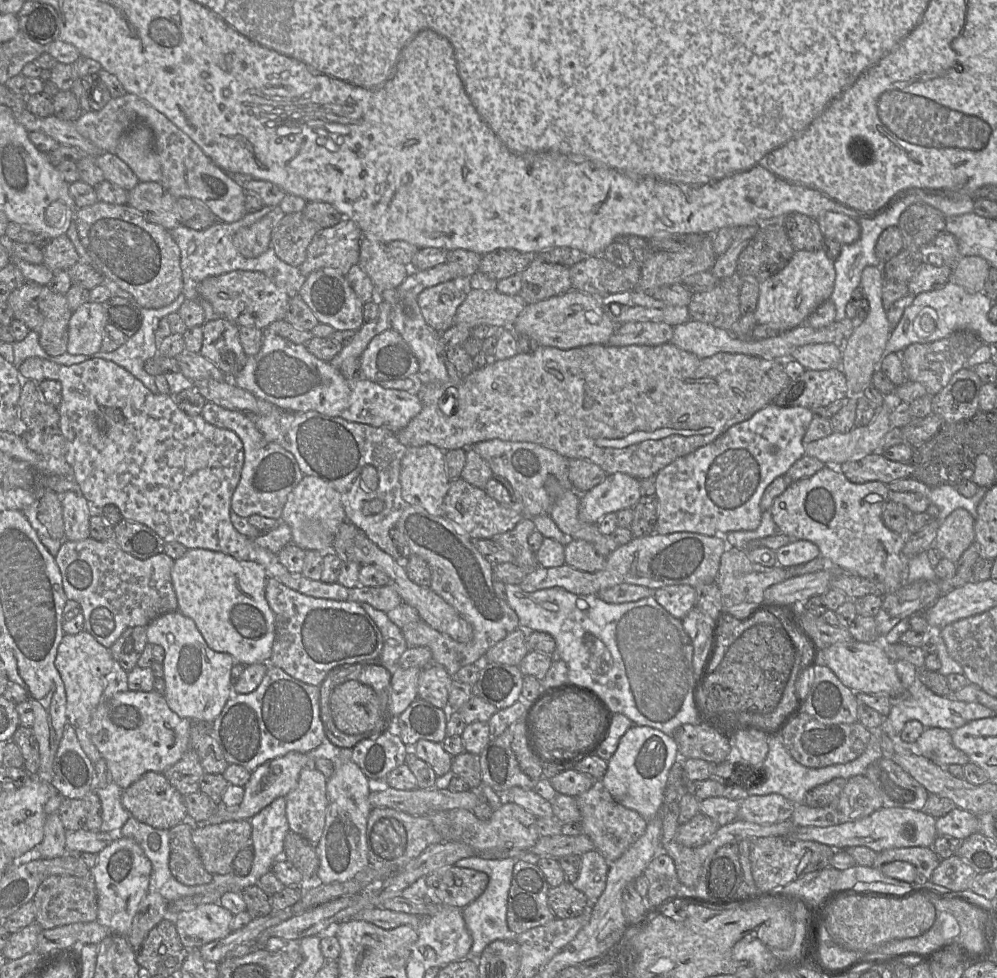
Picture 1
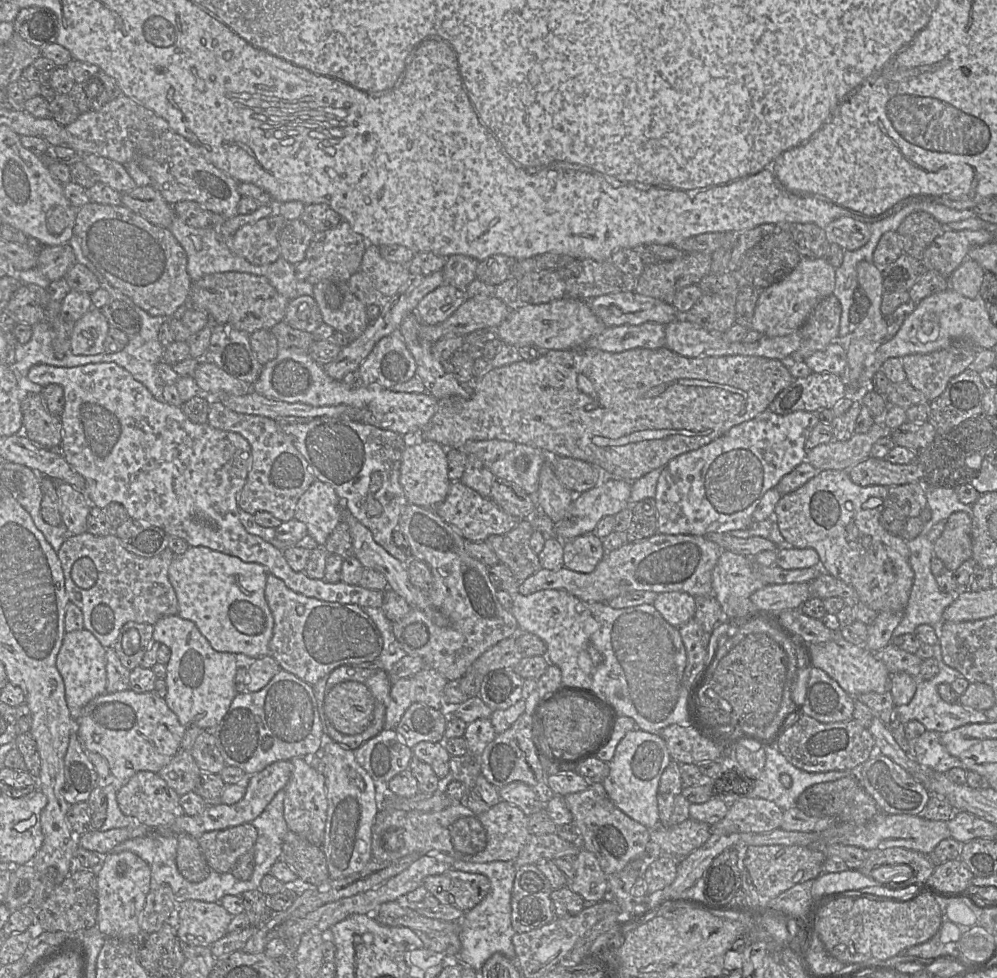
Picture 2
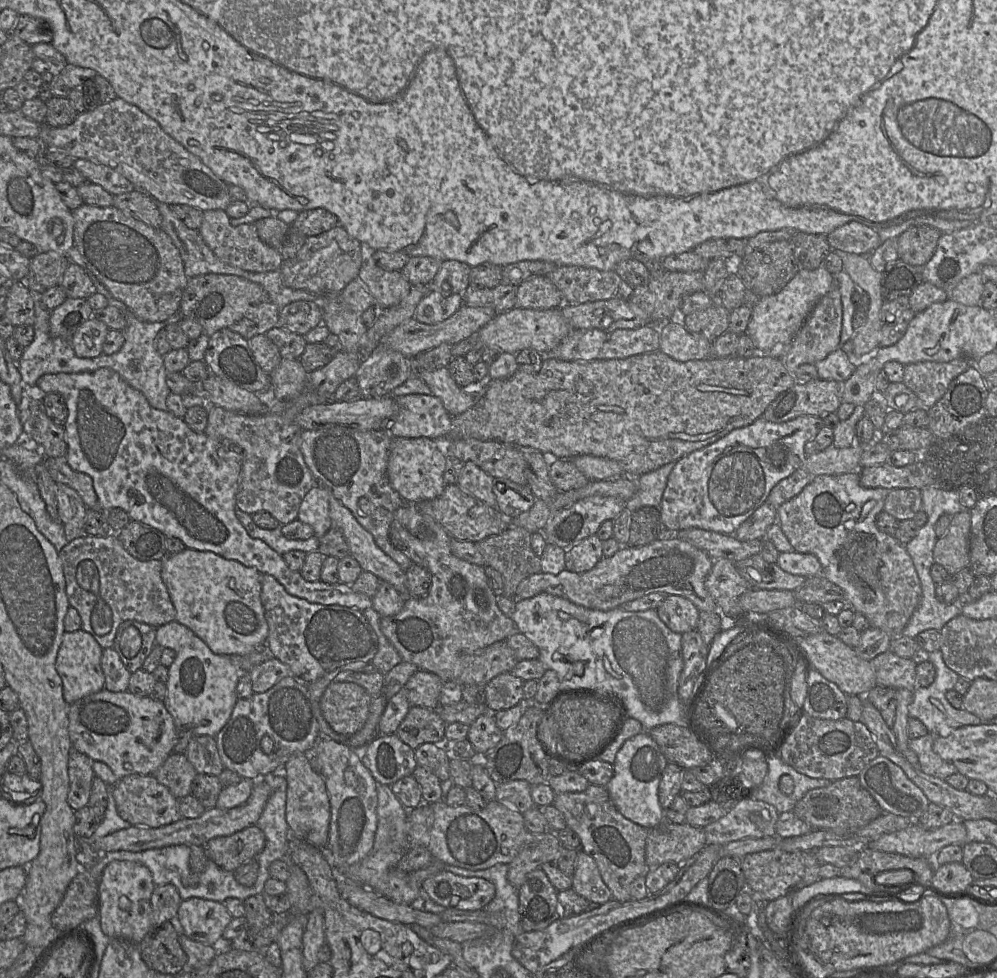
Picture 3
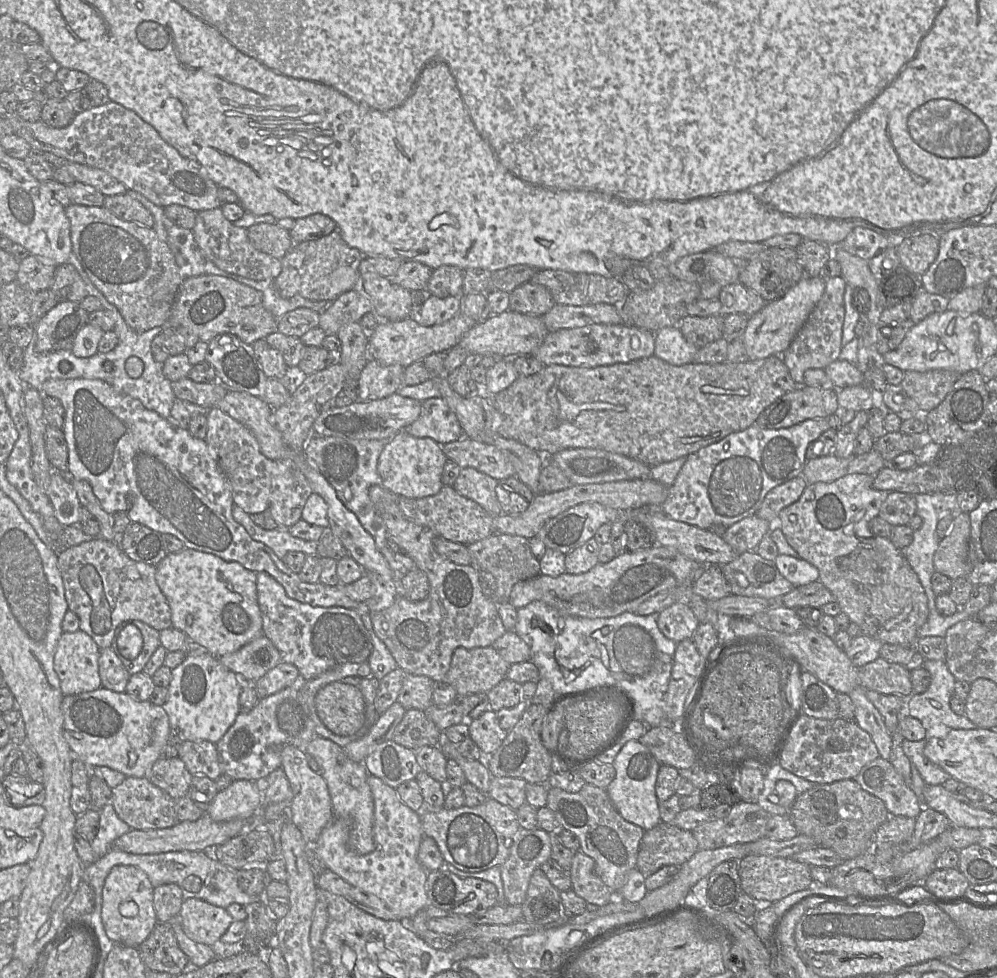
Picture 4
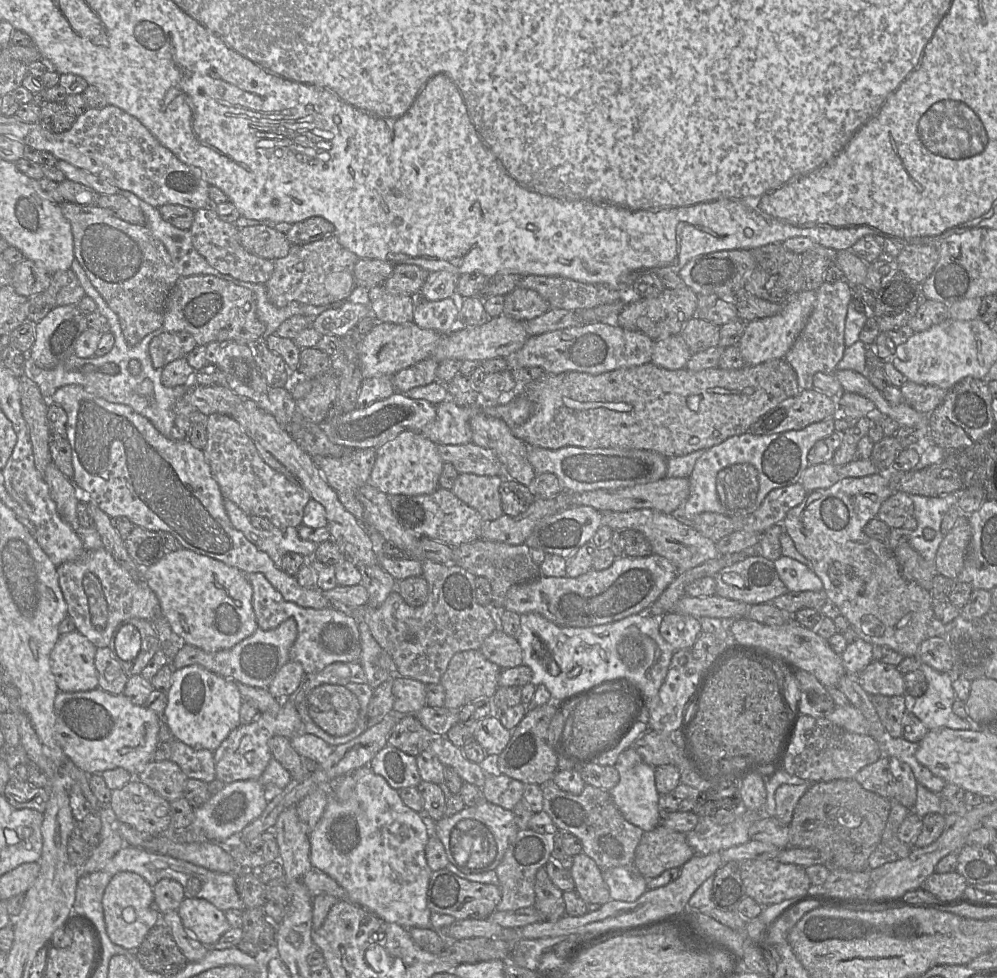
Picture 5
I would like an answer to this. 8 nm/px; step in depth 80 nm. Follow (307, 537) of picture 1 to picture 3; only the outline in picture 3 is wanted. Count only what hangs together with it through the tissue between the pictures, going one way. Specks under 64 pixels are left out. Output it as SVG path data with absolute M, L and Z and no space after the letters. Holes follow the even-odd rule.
M314 485L305 495L299 506L297 520L310 525L314 536L321 538L332 526L329 515L329 490Z

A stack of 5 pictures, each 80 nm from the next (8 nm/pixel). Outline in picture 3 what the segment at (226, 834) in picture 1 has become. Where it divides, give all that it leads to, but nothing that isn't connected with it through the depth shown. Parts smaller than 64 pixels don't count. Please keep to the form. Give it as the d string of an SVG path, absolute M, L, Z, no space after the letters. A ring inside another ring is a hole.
M253 825L230 836L210 839L204 848L208 859L220 868L233 872L246 861L256 859L265 843L264 832Z

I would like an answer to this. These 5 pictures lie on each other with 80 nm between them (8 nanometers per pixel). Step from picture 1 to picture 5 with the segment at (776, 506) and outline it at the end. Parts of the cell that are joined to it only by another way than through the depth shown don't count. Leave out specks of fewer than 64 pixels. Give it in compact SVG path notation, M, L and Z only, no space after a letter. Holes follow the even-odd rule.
M888 473L842 478L829 488L807 492L803 501L787 512L782 525L797 551L812 563L829 601L839 608L858 638L873 646L887 646L904 657L918 656L919 647L927 638L928 626L934 618L931 592L902 575L886 542L870 538L864 532L865 525L877 517L881 504L892 494Z

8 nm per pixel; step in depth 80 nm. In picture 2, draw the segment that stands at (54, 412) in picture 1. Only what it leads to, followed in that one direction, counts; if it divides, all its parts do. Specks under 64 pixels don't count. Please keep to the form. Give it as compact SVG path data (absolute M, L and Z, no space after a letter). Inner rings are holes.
M42 392L28 393L21 401L21 410L24 435L39 447L60 450L62 422L60 416L47 410Z

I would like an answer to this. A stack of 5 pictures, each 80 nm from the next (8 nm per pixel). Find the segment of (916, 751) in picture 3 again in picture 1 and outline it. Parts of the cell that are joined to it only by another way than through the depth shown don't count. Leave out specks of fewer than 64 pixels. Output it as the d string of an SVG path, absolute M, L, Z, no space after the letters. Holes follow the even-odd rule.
M925 728L914 747L918 753L941 768L953 764L964 766L970 762L968 756L953 745L951 732L945 729Z

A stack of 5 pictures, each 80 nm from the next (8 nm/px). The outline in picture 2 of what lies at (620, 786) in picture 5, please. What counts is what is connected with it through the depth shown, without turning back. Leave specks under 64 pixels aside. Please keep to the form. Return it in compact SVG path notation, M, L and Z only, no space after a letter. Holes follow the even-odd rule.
M636 728L629 731L617 745L609 762L609 774L602 784L617 808L652 830L660 823L658 787L661 776L671 761L666 742L659 734Z

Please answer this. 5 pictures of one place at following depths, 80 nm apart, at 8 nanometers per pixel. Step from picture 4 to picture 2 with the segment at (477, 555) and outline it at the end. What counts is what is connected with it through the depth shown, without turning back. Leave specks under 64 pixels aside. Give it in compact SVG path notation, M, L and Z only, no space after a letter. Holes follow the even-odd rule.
M523 519L509 532L490 536L484 541L495 552L499 562L510 568L519 584L542 568L538 555L529 544L533 531L529 520Z

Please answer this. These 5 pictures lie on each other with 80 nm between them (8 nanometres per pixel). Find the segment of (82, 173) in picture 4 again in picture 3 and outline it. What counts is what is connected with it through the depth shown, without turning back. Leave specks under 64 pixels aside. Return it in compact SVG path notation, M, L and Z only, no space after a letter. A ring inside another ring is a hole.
M76 159L73 167L87 179L87 182L100 185L113 196L132 192L135 189L127 178L106 165L86 159Z

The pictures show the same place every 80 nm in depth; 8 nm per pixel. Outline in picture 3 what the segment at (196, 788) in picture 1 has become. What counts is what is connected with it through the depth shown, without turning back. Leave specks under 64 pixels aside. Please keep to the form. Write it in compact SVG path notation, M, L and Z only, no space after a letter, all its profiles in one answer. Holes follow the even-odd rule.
M171 753L152 775L180 799L191 794L192 783L197 774L185 754Z

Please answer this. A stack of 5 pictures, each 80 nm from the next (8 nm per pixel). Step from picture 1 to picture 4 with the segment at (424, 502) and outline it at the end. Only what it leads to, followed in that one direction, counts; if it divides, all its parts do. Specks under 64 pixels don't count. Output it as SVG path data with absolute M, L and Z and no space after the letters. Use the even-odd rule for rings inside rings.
M401 431L385 442L378 459L377 471L384 488L399 496L424 498L436 495L443 487L442 472L446 461L442 445L433 439L416 438Z

